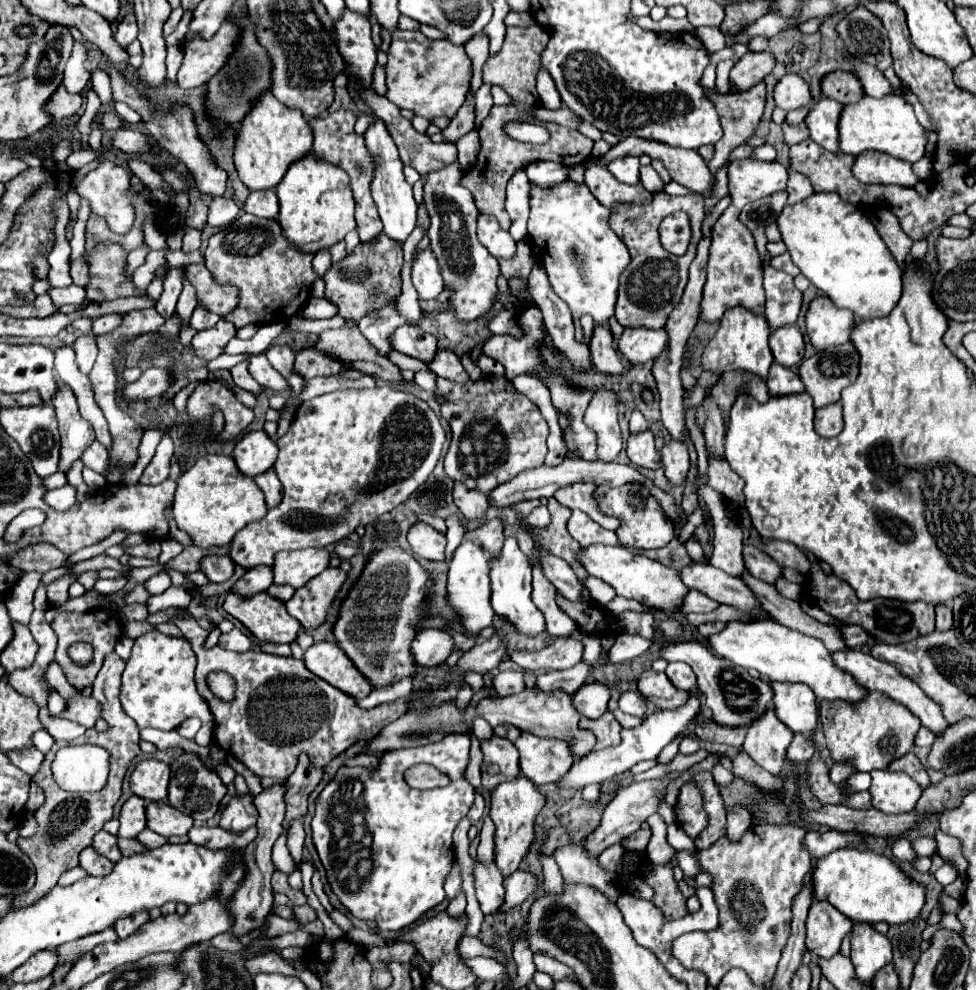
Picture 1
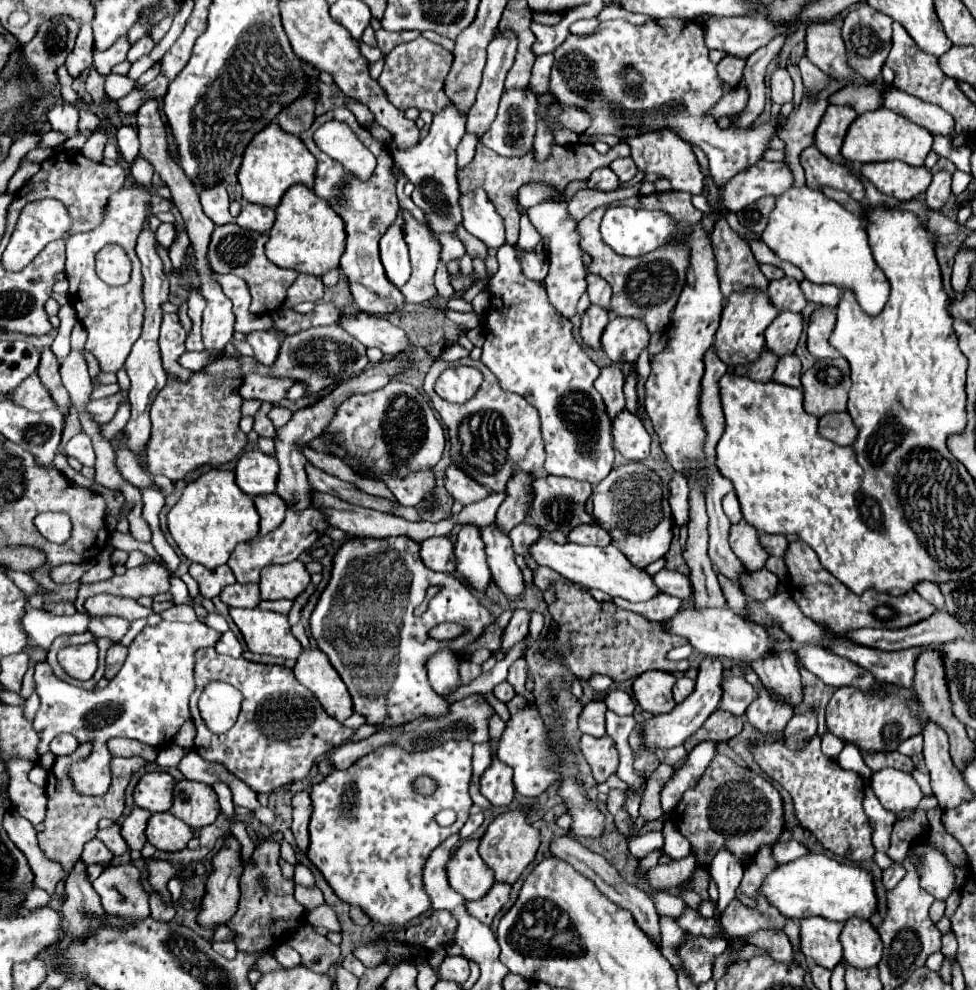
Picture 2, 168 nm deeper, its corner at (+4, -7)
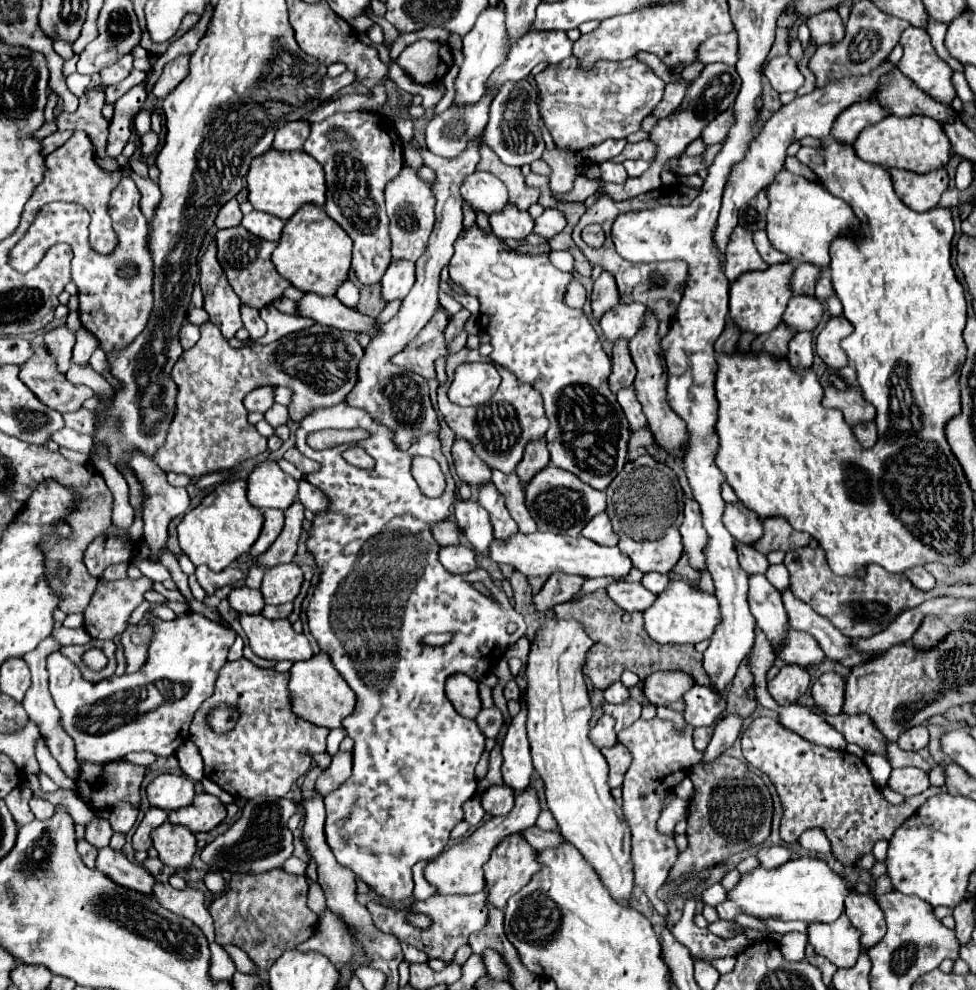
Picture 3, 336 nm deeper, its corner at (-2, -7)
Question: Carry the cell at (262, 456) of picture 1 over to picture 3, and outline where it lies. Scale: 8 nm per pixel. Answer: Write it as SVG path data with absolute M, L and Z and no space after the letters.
M264 461L248 477L248 501L258 509L288 509L298 495L298 483L278 463Z

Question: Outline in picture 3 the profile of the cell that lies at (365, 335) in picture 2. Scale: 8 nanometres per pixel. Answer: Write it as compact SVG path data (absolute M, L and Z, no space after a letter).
M306 293L300 301L296 301L296 315L308 317L320 325L328 325L350 333L366 331L368 335L374 335L378 329L372 317L342 305L338 297L322 297L322 295Z

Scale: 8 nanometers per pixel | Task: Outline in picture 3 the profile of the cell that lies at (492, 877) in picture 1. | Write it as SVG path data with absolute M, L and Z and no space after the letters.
M530 785L528 789L520 791L514 795L514 809L508 815L502 817L492 817L490 821L486 821L484 825L480 825L472 835L460 839L458 843L454 843L452 847L448 847L446 851L442 851L438 857L434 857L426 867L424 867L424 877L430 885L436 887L436 893L440 895L474 895L480 893L486 883L484 883L484 873L482 873L482 865L488 861L490 851L508 835L518 833L522 829L528 829L536 823L540 813L540 803L538 803L538 793L536 789Z

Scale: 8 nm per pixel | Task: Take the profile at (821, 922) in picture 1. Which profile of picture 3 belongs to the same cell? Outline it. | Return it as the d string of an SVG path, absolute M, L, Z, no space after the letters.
M842 913L834 923L812 923L808 929L808 941L816 953L832 961L836 967L854 967L860 947L860 931Z

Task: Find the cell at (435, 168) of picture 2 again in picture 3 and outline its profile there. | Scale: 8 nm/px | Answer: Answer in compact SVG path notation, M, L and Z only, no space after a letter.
M502 1L496 5L488 5L470 29L462 37L462 53L464 53L464 63L460 67L460 75L456 79L456 103L476 103L484 95L484 85L490 73L504 61L506 53L509 51L510 39L506 33L506 15L504 15L504 5Z

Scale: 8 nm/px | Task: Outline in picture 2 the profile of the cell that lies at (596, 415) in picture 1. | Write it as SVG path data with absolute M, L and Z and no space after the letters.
M618 367L602 369L600 377L594 381L594 387L602 395L602 401L608 409L608 417L612 417L612 421L616 419L616 413L620 413L620 409L624 409L622 385L624 385L624 375Z

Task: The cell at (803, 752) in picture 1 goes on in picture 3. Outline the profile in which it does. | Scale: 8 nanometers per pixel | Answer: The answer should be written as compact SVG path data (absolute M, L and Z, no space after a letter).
M824 673L812 687L814 703L824 709L828 715L838 715L842 711L846 681L840 673Z

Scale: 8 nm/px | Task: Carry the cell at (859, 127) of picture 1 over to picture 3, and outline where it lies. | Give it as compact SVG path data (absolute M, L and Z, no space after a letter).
M890 115L878 125L872 125L864 129L856 143L854 143L856 155L862 161L884 165L886 169L906 169L914 173L928 173L940 167L946 167L950 161L950 141L942 129L942 123L930 119L930 117L896 117Z

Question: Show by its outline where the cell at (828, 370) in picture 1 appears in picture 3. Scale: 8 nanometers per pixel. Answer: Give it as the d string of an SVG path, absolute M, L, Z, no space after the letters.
M844 367L844 369L828 369L820 377L820 385L824 387L824 407L834 407L844 413L844 419L848 425L858 425L858 423L868 423L874 421L876 409L864 401L862 389L858 393L858 383L856 383L856 371L854 367Z

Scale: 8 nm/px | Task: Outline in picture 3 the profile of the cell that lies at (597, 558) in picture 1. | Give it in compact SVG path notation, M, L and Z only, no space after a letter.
M514 533L510 541L496 541L490 543L490 559L496 563L512 565L522 575L550 575L550 573L570 573L570 575L584 575L584 577L624 577L632 569L632 561L620 553L618 547L604 547L586 537L562 537L558 533Z

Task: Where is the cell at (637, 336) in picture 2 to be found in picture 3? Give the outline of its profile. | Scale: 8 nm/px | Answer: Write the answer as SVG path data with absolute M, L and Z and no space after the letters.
M620 303L614 309L606 311L604 317L600 319L600 327L606 339L612 343L618 337L632 339L634 333L638 333L642 327L644 311L646 311L644 305L626 305L626 303Z

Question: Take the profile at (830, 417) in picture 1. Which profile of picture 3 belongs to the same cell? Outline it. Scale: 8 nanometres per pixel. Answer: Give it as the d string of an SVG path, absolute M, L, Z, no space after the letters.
M870 421L870 423L860 423L854 427L854 435L856 439L860 441L862 447L870 449L876 441L878 441L878 429L876 429L876 423Z

